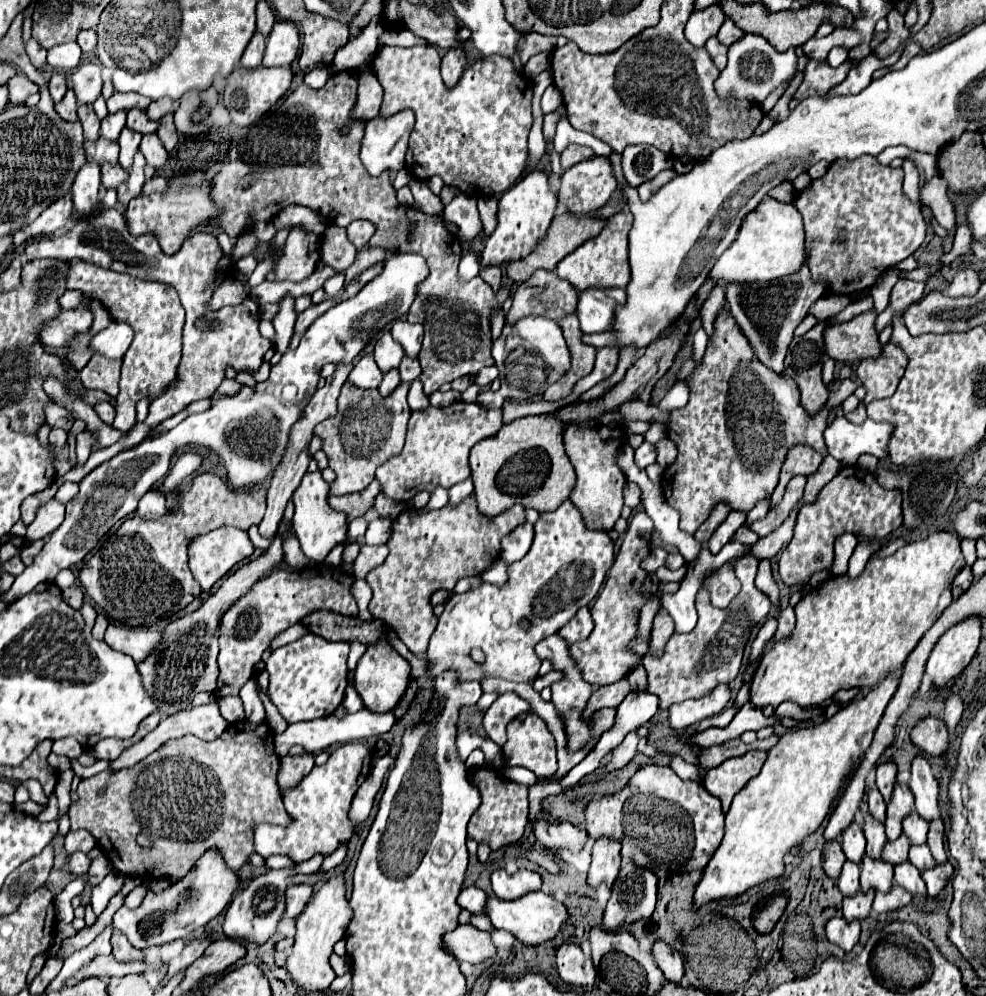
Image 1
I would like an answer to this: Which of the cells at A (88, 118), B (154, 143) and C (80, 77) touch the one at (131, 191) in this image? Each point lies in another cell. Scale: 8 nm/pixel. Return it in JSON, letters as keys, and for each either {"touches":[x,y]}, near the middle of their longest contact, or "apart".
{"A":"apart","B":{"touches":[143,156]},"C":"apart"}

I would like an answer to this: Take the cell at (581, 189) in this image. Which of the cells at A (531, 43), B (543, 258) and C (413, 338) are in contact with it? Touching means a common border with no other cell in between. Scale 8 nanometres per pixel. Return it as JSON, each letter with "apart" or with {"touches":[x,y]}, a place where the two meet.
{"A":"apart","B":{"touches":[578,216]},"C":"apart"}

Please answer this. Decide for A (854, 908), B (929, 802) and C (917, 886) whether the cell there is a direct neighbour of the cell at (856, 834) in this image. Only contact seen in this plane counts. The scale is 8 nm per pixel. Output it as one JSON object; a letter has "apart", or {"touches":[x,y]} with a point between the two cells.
{"A":"apart","B":"apart","C":"apart"}

